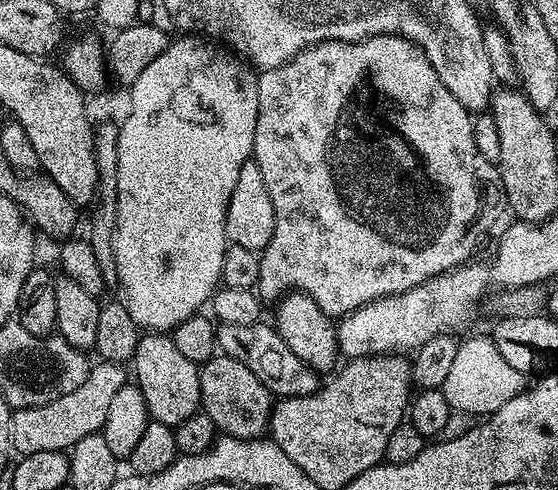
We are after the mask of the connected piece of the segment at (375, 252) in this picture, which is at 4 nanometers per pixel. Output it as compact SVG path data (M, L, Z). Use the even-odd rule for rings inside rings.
M371 36L356 44L323 40L320 44L302 50L292 60L277 68L265 68L257 75L258 122L254 126L254 146L251 159L262 170L266 194L274 202L274 234L264 251L259 253L260 277L254 289L261 301L279 301L290 292L304 292L318 302L318 306L333 318L349 316L363 304L383 296L393 296L410 290L430 278L450 272L469 259L476 248L476 239L484 228L484 219L502 196L500 169L493 161L478 154L474 146L473 117L467 108L442 86L442 78L430 66L430 58L414 42L401 36Z

